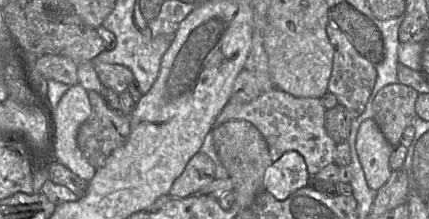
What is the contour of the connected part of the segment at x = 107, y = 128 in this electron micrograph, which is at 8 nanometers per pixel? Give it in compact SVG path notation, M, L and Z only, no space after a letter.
M88 91L91 114L79 127L77 144L86 160L102 168L130 135L130 117L111 110L96 91Z

